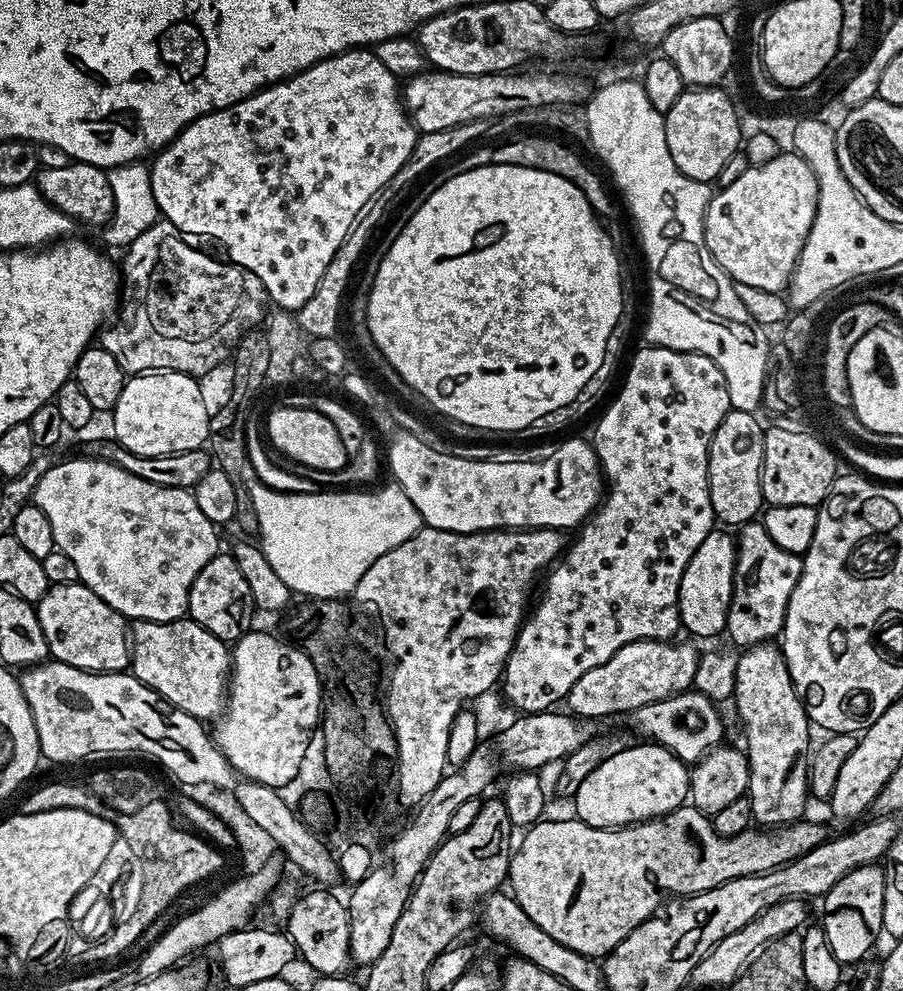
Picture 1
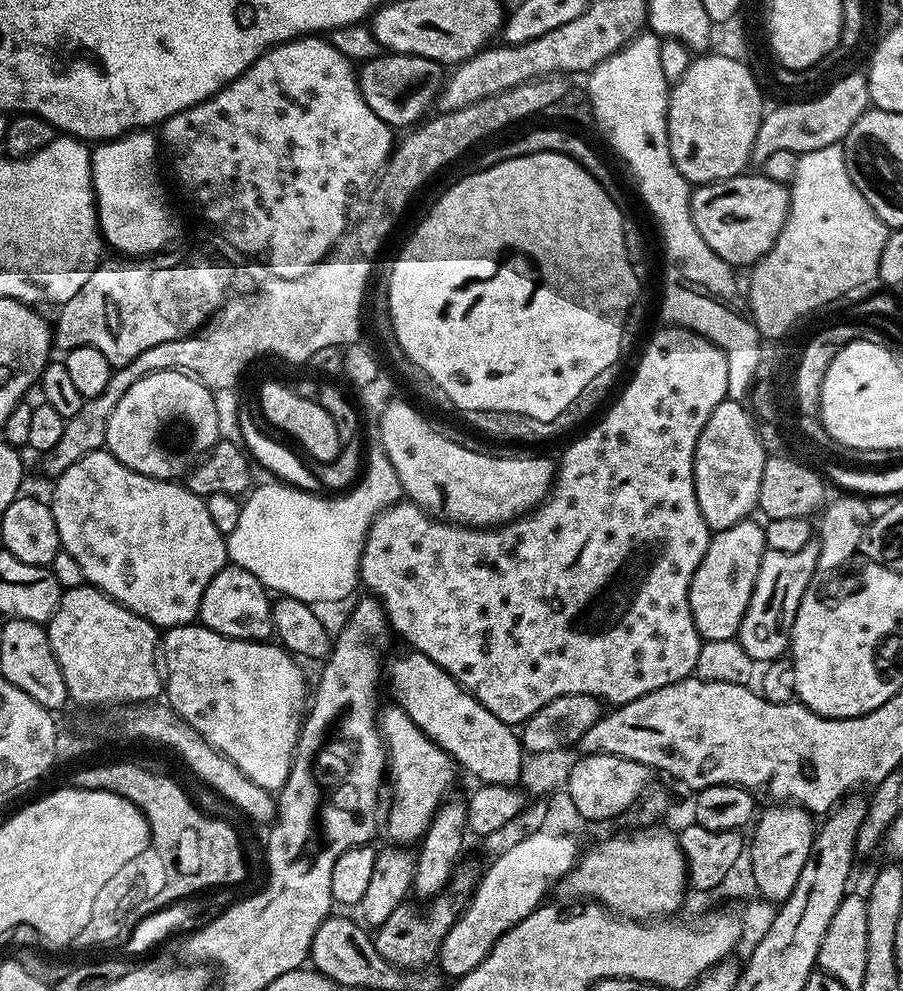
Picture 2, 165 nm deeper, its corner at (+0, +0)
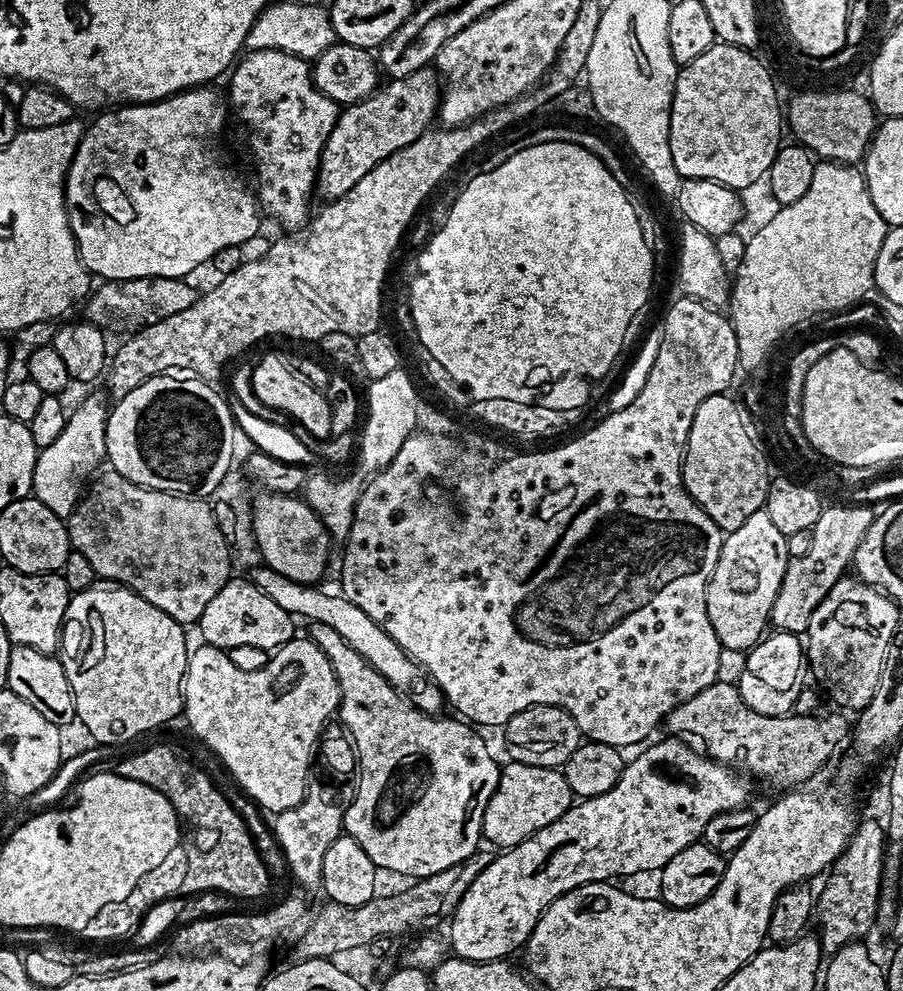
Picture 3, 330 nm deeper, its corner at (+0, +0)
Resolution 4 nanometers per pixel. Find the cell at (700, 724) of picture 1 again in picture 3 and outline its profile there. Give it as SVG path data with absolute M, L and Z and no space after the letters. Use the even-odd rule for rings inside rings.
M735 684L706 686L671 712L666 721L671 735L691 742L719 764L727 764L749 777L757 776L768 784L781 784L791 790L807 785L808 780L850 736L850 724L840 716L766 717L746 706Z

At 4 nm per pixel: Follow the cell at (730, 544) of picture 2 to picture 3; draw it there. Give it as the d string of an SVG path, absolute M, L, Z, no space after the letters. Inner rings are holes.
M766 511L750 514L738 530L725 535L706 590L706 614L710 614L710 626L718 634L721 649L747 653L761 641L769 627L774 598L778 598L778 586L782 586L789 559L788 537L774 526Z

